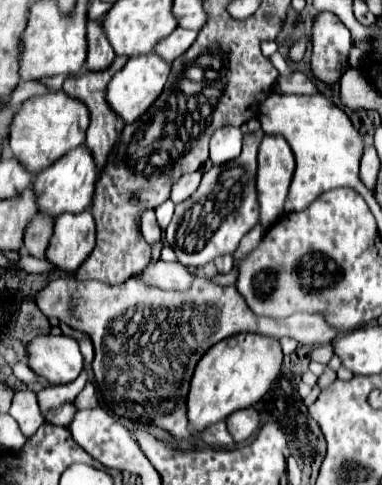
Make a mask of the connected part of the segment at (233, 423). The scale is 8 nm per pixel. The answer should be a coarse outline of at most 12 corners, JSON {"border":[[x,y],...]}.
{"border":[[241,409],[227,417],[235,443],[249,441],[259,427],[259,415]]}

